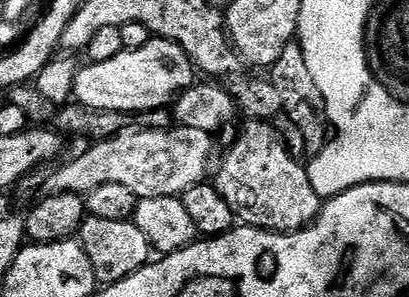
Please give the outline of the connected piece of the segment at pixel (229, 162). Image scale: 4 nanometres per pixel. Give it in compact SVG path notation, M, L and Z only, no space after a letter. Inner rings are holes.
M248 119L243 123L239 138L228 147L223 158L218 158L213 173L215 189L229 203L236 222L244 226L267 229L270 233L296 233L307 228L317 219L321 199L313 191L313 183L309 183L306 164L287 150L274 124Z

